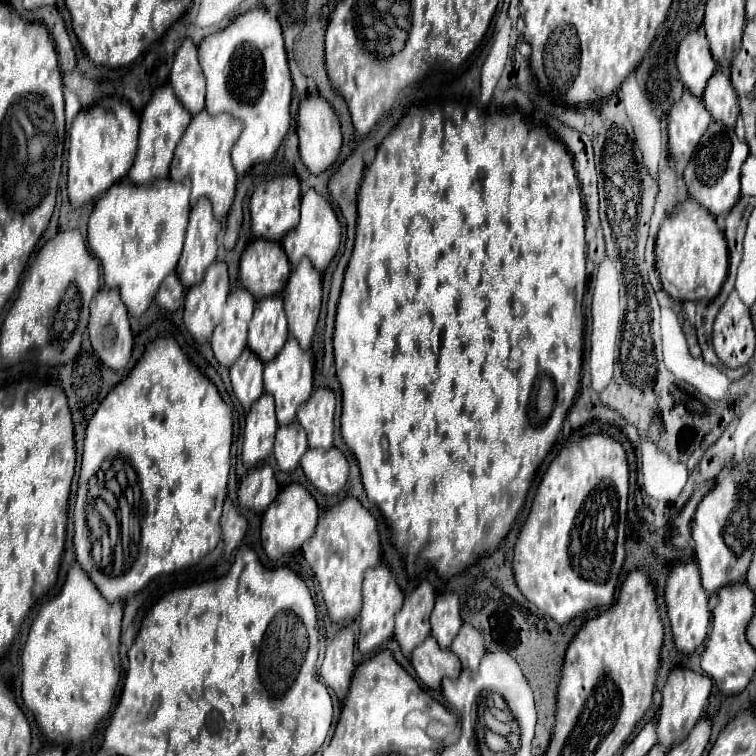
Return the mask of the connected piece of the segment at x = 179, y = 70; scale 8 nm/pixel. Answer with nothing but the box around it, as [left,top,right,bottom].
[171,38,205,116]

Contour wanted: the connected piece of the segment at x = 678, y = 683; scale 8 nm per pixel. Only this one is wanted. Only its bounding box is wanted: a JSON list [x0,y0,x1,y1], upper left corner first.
[657,668,713,750]

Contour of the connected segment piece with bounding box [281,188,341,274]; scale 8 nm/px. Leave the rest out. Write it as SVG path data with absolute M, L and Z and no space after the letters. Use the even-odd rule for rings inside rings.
M309 188L301 198L301 222L299 222L299 226L295 230L291 230L281 240L281 246L283 246L291 266L297 266L301 262L301 258L309 258L311 264L315 266L315 270L319 270L319 274L323 274L329 268L335 254L339 252L341 222L339 222L337 214L333 212L331 204L323 196L319 196L313 188Z

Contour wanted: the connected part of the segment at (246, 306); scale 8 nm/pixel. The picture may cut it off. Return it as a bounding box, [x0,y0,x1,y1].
[211,290,255,366]

